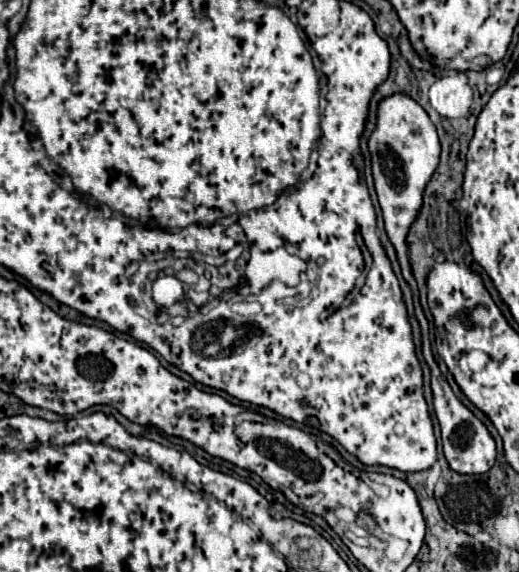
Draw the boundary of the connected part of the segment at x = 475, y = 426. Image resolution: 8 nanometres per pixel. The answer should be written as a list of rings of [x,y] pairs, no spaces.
[[[426,333],[426,339],[422,343],[422,353],[426,363],[432,369],[432,393],[434,393],[434,411],[436,417],[440,421],[442,427],[442,447],[444,447],[444,455],[448,459],[450,469],[454,469],[456,473],[468,473],[468,475],[480,475],[486,473],[494,461],[496,461],[496,443],[490,435],[490,431],[486,429],[486,425],[468,409],[464,407],[464,403],[454,395],[452,387],[448,385],[448,381],[442,381],[442,371],[432,355],[430,349],[430,337]]]

